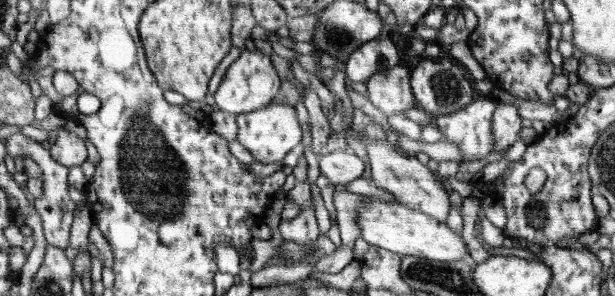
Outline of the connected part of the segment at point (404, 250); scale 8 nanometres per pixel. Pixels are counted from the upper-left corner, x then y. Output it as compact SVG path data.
M375 197L369 198L369 204L359 208L357 225L361 229L360 237L367 244L387 248L387 251L393 251L401 257L424 258L438 264L470 256L462 236L451 231L451 227L397 201L389 202L375 199Z

